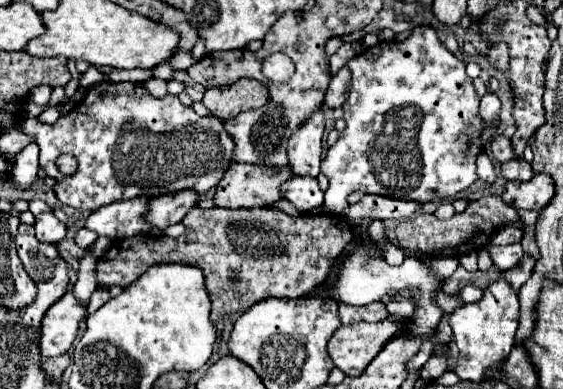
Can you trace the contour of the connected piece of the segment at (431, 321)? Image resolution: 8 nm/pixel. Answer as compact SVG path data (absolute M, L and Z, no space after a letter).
M363 233L361 243L355 247L355 251L341 263L339 271L337 271L337 281L335 287L329 291L331 297L339 303L349 303L349 305L367 305L373 301L379 301L387 289L407 289L411 291L413 299L415 299L415 315L413 315L413 331L415 335L427 335L427 331L435 331L441 317L443 317L443 309L435 303L437 291L441 291L445 285L445 277L439 277L431 267L427 267L421 259L415 257L405 257L403 265L399 267L391 267L387 265L381 249L369 239L367 233Z

